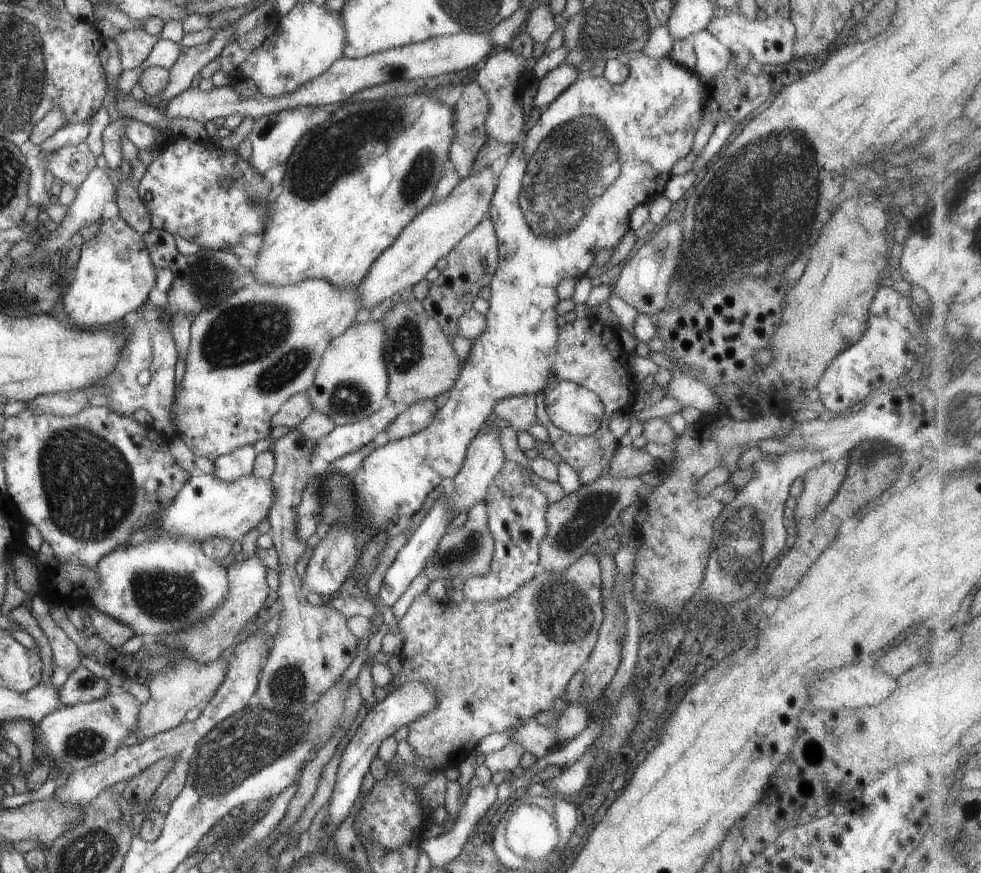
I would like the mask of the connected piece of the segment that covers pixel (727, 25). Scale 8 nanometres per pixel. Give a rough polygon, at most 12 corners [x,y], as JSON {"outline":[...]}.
{"outline":[[713,17],[704,28],[759,64],[791,60],[789,18]]}

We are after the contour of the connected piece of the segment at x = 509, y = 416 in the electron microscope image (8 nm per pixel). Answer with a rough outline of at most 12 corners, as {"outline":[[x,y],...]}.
{"outline":[[533,395],[507,397],[494,404],[495,416],[515,431],[536,422]]}

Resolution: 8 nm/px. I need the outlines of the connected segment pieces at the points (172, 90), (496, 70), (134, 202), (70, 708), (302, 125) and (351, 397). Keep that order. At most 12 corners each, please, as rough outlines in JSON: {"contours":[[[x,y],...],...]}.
{"contours":[[[234,22],[205,44],[187,47],[168,68],[154,107],[190,86],[193,76],[231,40]],[[506,48],[475,74],[488,102],[485,136],[524,138],[535,59]],[[123,179],[116,189],[118,215],[137,233],[151,230],[137,189]],[[112,689],[38,723],[46,756],[70,771],[111,756],[140,703]],[[309,105],[254,119],[249,164],[286,162],[309,130]],[[380,320],[332,338],[306,390],[336,426],[377,411],[388,385]]]}

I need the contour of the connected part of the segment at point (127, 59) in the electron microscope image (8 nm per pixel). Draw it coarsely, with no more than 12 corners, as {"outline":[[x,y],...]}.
{"outline":[[142,29],[110,40],[122,70],[137,68],[157,42]]}

